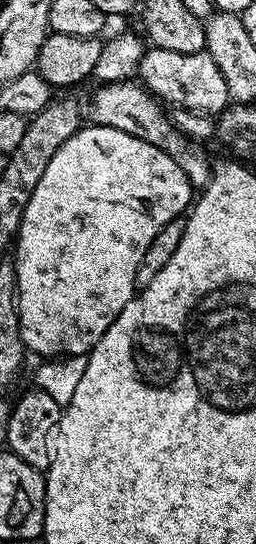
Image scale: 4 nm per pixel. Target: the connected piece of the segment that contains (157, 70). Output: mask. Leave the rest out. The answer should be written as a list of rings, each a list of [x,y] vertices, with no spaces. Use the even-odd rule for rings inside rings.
[[[150,46],[141,58],[139,79],[150,95],[162,104],[174,103],[177,109],[200,111],[217,117],[231,103],[227,81],[223,81],[219,65],[215,65],[206,50],[199,53],[171,53],[171,49]]]

